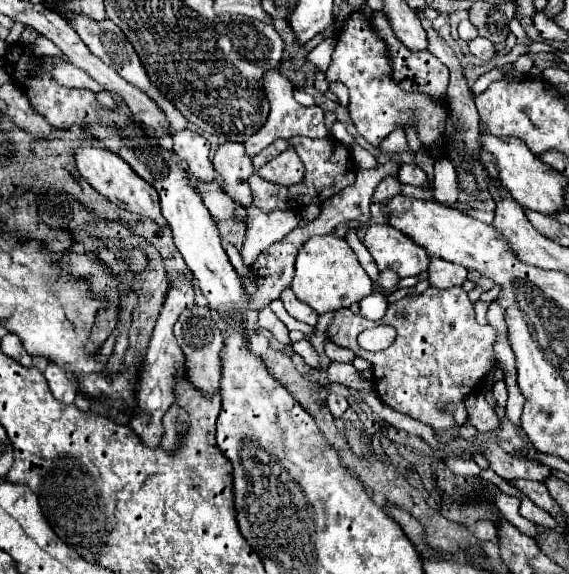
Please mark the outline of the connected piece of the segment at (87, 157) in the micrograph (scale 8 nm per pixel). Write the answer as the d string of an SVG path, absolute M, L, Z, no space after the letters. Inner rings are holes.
M92 145L80 147L76 149L76 165L80 175L100 193L104 195L108 201L112 201L114 205L118 205L120 209L150 217L152 221L156 221L158 225L166 225L166 219L162 217L160 211L160 201L158 201L158 193L154 187L150 187L150 183L142 181L124 159L116 157L114 153L108 153L106 149L96 149Z

